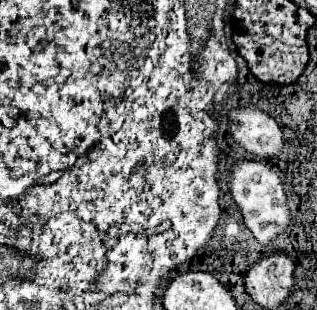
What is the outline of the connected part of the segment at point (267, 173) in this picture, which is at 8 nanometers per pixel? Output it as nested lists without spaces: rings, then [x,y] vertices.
[[[256,160],[234,164],[232,178],[230,178],[230,192],[234,202],[244,214],[244,224],[250,228],[250,232],[260,244],[268,246],[274,238],[284,234],[286,228],[292,224],[292,214],[290,208],[286,206],[288,198],[284,194],[284,186],[280,178],[266,164]]]

